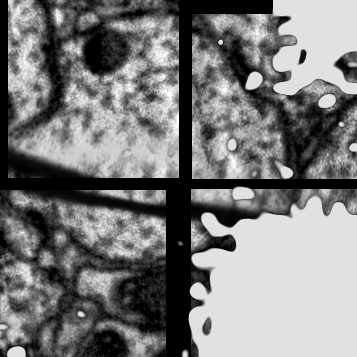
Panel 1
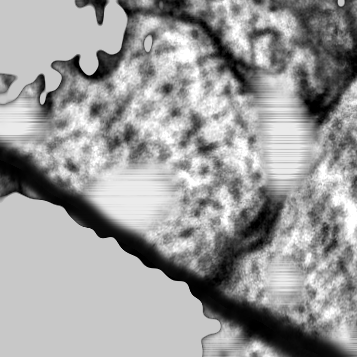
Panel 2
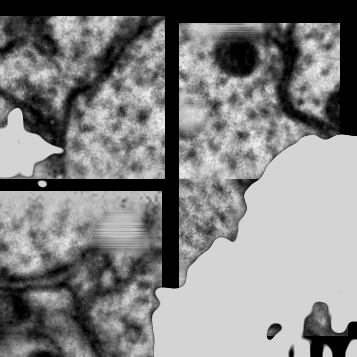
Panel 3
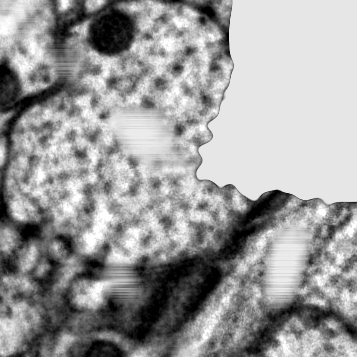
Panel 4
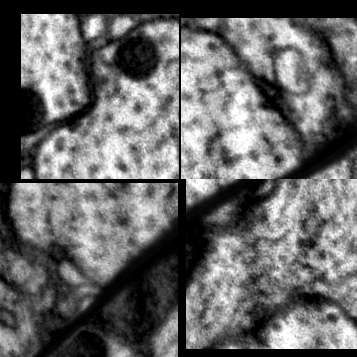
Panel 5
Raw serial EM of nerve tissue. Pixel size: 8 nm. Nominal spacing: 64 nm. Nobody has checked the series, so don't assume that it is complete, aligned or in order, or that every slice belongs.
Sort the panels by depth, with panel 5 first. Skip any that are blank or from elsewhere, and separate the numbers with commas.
5, 2, 4, 1, 3

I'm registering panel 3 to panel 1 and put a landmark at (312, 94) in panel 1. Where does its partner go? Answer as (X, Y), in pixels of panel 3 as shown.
(39, 82)

